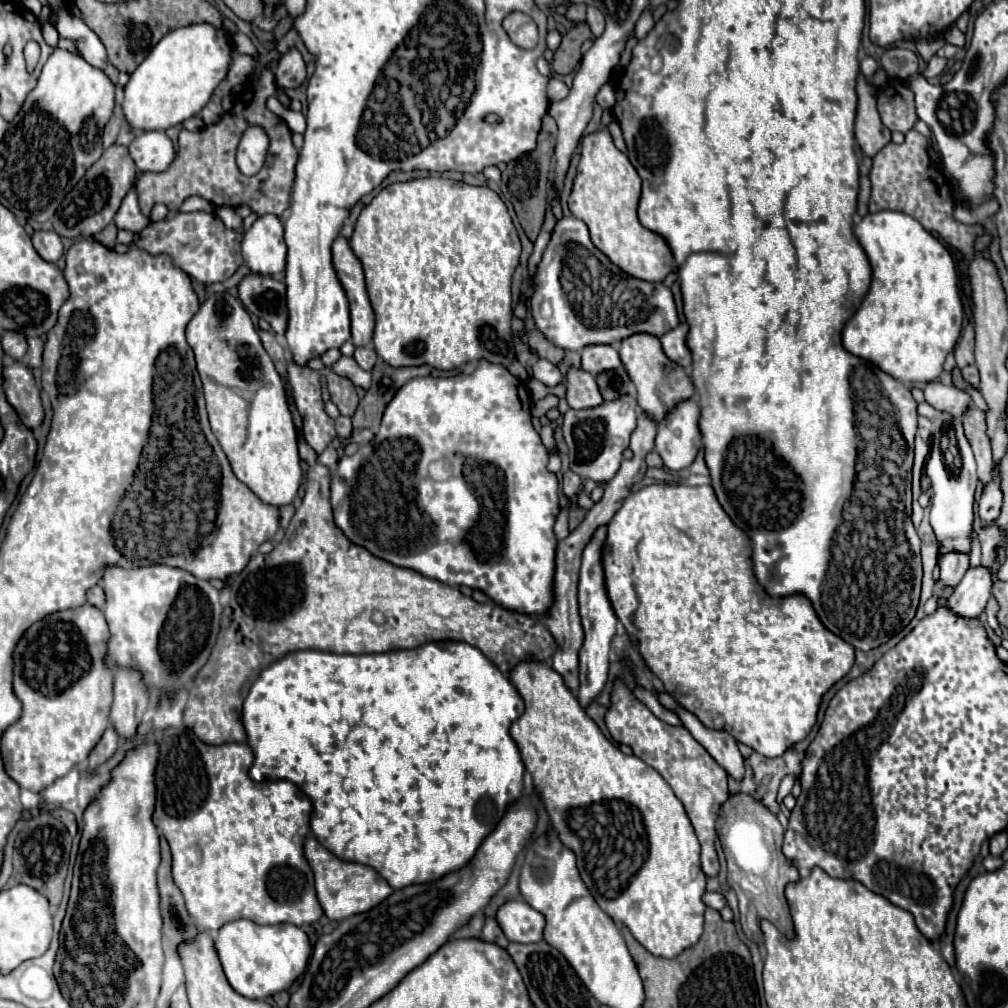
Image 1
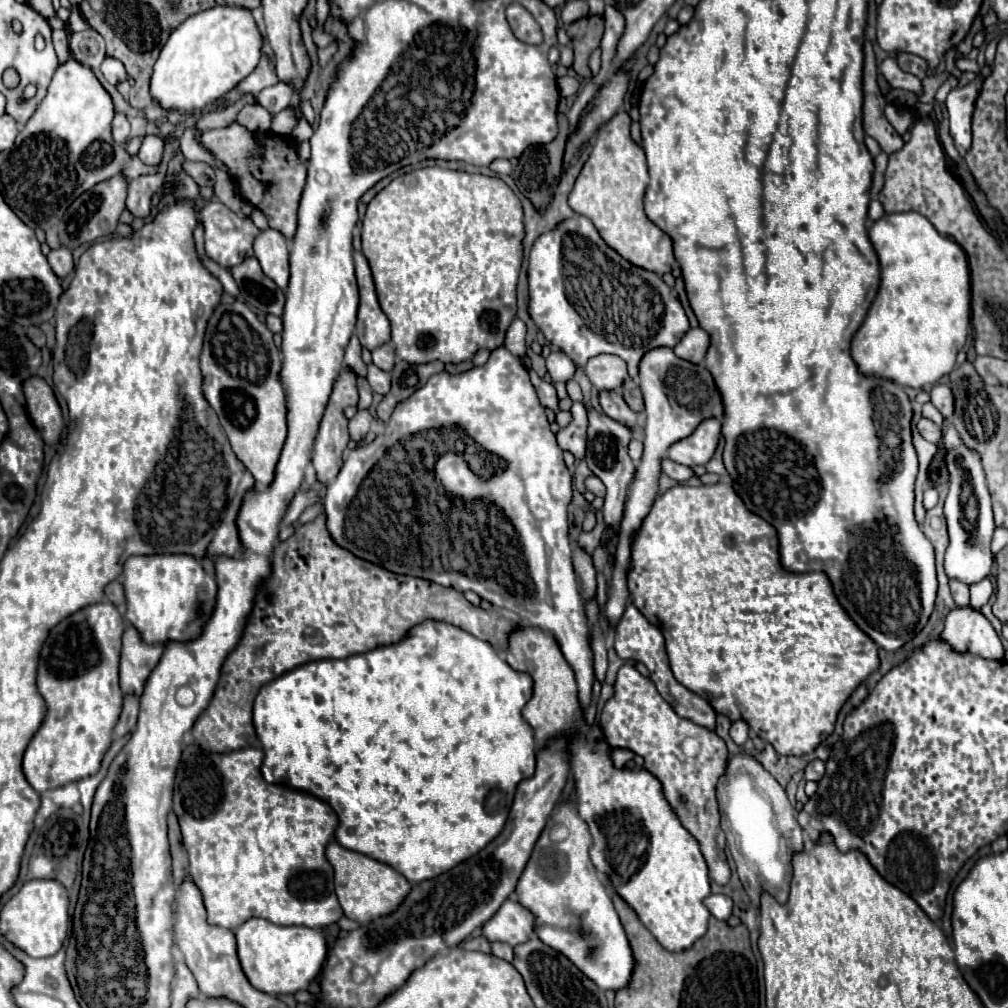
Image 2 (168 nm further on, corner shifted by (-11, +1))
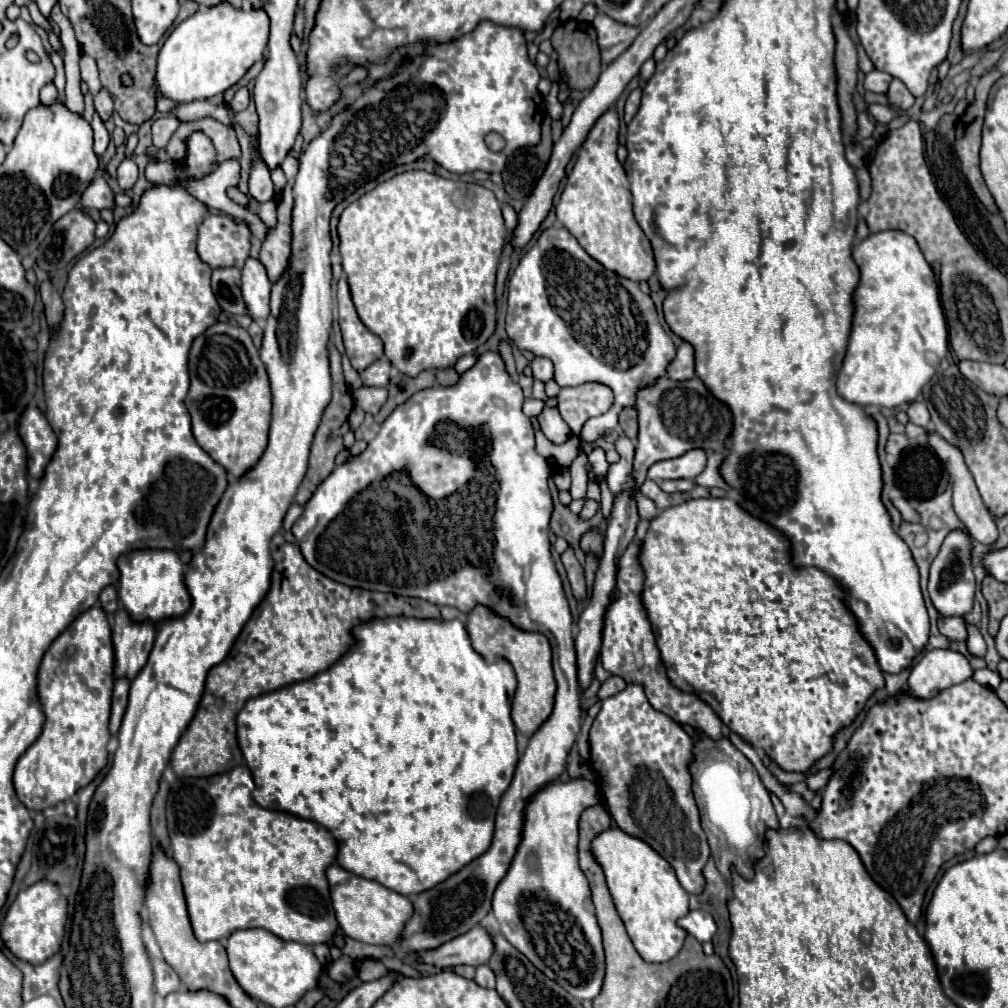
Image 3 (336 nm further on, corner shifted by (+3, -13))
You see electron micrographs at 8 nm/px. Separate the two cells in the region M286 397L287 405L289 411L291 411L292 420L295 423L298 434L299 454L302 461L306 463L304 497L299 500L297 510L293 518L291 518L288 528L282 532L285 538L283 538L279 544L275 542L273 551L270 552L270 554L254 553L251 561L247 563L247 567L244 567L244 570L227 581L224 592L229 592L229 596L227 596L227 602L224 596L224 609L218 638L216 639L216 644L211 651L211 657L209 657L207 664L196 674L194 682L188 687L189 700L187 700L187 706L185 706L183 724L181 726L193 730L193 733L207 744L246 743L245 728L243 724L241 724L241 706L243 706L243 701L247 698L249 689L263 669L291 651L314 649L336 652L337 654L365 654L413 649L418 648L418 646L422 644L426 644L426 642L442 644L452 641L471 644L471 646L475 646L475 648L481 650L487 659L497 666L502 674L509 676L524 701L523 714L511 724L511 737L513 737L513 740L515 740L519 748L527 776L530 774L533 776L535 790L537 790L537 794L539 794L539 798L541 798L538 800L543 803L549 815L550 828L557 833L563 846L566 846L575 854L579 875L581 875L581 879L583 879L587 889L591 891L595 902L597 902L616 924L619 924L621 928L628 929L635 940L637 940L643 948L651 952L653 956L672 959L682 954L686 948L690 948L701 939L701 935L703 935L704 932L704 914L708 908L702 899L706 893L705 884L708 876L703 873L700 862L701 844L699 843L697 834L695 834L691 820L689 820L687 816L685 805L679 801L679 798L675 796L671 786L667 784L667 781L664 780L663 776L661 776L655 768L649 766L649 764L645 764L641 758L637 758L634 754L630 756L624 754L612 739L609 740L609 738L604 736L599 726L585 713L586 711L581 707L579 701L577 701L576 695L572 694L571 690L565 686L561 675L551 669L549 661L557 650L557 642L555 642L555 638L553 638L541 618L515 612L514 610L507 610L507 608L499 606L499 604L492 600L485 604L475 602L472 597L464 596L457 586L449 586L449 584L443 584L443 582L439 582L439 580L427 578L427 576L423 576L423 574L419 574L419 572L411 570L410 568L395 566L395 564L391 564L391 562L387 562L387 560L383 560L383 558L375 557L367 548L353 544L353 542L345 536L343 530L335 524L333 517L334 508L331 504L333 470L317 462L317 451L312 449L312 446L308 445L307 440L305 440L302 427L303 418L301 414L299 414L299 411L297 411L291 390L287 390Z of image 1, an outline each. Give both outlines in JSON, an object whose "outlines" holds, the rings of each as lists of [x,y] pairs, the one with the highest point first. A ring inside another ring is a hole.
{"outlines":[[[[287,390],[286,397],[287,405],[289,411],[291,411],[292,420],[295,423],[298,434],[299,454],[302,461],[306,463],[304,497],[299,500],[297,510],[295,511],[293,518],[291,518],[288,528],[282,532],[282,534],[285,535],[285,538],[283,538],[279,544],[278,542],[275,542],[273,551],[270,552],[270,554],[254,553],[251,561],[247,563],[247,567],[244,567],[244,570],[239,574],[234,575],[231,580],[227,581],[224,592],[229,592],[229,596],[227,596],[227,602],[224,596],[224,609],[222,612],[222,622],[218,638],[216,639],[216,644],[211,651],[211,657],[209,657],[207,664],[205,664],[200,672],[196,674],[194,682],[188,687],[189,700],[187,700],[187,706],[185,706],[183,724],[181,726],[193,730],[193,733],[197,735],[201,741],[207,744],[220,745],[226,743],[246,743],[245,728],[243,724],[241,724],[241,706],[243,706],[243,701],[245,701],[247,694],[249,694],[249,689],[264,668],[267,668],[267,666],[272,662],[275,662],[275,660],[279,660],[283,655],[295,650],[314,649],[336,652],[337,654],[365,654],[390,652],[390,650],[413,649],[418,648],[418,646],[421,646],[422,644],[426,644],[426,642],[440,644],[448,641],[466,642],[481,650],[487,659],[497,666],[498,670],[506,676],[509,676],[513,668],[518,666],[520,662],[549,662],[550,659],[552,659],[552,655],[555,654],[557,650],[557,642],[555,642],[555,638],[553,638],[551,632],[549,632],[549,629],[547,629],[547,626],[545,626],[545,623],[542,622],[541,618],[523,614],[521,612],[515,612],[514,610],[507,610],[507,608],[499,606],[499,604],[492,600],[485,604],[475,602],[472,597],[464,596],[457,586],[449,586],[449,584],[443,584],[443,582],[439,582],[439,580],[427,578],[427,576],[423,576],[423,574],[419,574],[419,572],[411,570],[410,568],[395,566],[395,564],[391,564],[391,562],[387,562],[387,560],[383,560],[383,558],[375,557],[375,555],[371,554],[367,548],[353,544],[353,542],[345,536],[343,530],[337,527],[333,517],[334,508],[331,504],[331,481],[333,470],[326,465],[317,462],[317,451],[312,449],[312,446],[308,445],[307,440],[305,440],[302,427],[303,418],[301,414],[299,414],[299,411],[297,411],[297,406],[295,405],[295,399],[293,399],[291,390]]],[[[524,661],[520,662],[511,671],[509,678],[514,683],[516,690],[524,701],[524,712],[513,724],[511,724],[510,734],[515,740],[517,747],[526,768],[526,774],[533,776],[533,784],[535,790],[539,794],[539,802],[543,803],[547,814],[549,815],[550,828],[557,833],[557,836],[563,846],[566,846],[576,856],[576,866],[579,869],[579,875],[591,891],[595,902],[609,915],[616,924],[621,928],[626,928],[634,936],[635,940],[651,952],[653,956],[660,958],[672,959],[682,954],[686,948],[693,946],[704,932],[704,914],[708,906],[703,903],[703,895],[705,895],[705,884],[707,877],[703,873],[700,862],[701,844],[695,834],[695,829],[691,824],[685,811],[685,805],[675,796],[671,786],[667,784],[663,776],[649,764],[645,764],[641,758],[637,758],[634,754],[628,756],[621,752],[618,745],[614,741],[606,738],[601,732],[599,726],[589,718],[585,710],[577,701],[576,695],[564,684],[561,675],[551,669],[549,662]]]]}

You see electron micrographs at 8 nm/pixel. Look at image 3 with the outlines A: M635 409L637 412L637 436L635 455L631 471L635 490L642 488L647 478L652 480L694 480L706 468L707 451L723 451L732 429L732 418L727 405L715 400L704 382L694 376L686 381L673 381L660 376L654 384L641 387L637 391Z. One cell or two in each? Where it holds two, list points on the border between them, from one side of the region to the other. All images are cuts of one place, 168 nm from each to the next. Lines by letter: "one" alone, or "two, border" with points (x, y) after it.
A: two, border (706, 451), (695, 447), (674, 458), (657, 461), (647, 471), (647, 477)

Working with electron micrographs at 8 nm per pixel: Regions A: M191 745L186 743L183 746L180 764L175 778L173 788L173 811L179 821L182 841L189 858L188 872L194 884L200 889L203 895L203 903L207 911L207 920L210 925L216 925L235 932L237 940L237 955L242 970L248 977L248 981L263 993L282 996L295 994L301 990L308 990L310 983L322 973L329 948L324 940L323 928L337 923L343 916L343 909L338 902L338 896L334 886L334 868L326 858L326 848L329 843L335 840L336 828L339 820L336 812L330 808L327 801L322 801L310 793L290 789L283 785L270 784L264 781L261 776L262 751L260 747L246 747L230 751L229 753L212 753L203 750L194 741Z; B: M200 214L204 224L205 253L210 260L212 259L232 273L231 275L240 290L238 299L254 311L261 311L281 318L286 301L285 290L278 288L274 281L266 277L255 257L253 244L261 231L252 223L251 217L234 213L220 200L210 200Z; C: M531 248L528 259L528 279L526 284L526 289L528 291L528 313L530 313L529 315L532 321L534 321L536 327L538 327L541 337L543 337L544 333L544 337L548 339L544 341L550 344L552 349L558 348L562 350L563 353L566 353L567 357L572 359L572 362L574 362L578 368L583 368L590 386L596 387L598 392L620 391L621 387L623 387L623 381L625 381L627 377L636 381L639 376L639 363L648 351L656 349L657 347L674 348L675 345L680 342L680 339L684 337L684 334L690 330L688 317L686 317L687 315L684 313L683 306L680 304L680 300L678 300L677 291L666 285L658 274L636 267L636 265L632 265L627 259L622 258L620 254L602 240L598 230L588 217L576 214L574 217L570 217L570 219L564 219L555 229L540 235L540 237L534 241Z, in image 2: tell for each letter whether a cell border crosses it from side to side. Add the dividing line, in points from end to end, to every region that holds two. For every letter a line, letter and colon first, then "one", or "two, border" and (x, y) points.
A: two, border (234, 931), (242, 922), (252, 917), (265, 918), (276, 924), (310, 926), (321, 931)
B: two, border (254, 256), (248, 256), (228, 269)
C: two, border (584, 368), (584, 365), (596, 354), (616, 354), (625, 362), (628, 376)

